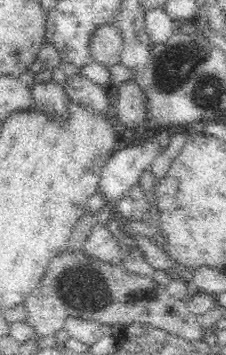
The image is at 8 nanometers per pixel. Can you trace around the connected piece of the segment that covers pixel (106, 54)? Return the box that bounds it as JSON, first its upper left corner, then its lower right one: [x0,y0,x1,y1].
[91,26,123,69]

